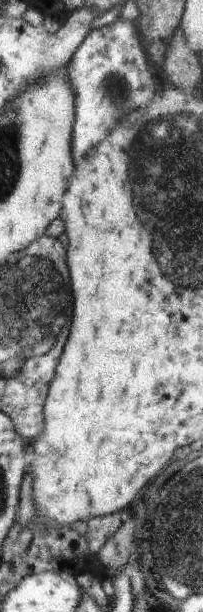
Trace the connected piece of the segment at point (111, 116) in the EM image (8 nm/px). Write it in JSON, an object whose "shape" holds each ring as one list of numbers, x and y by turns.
{"shape":[[121,18,87,34,67,65,67,76,77,112,71,148,74,167,81,164,87,150,97,146,119,118,147,104,158,88,156,77,149,70,136,23]]}

